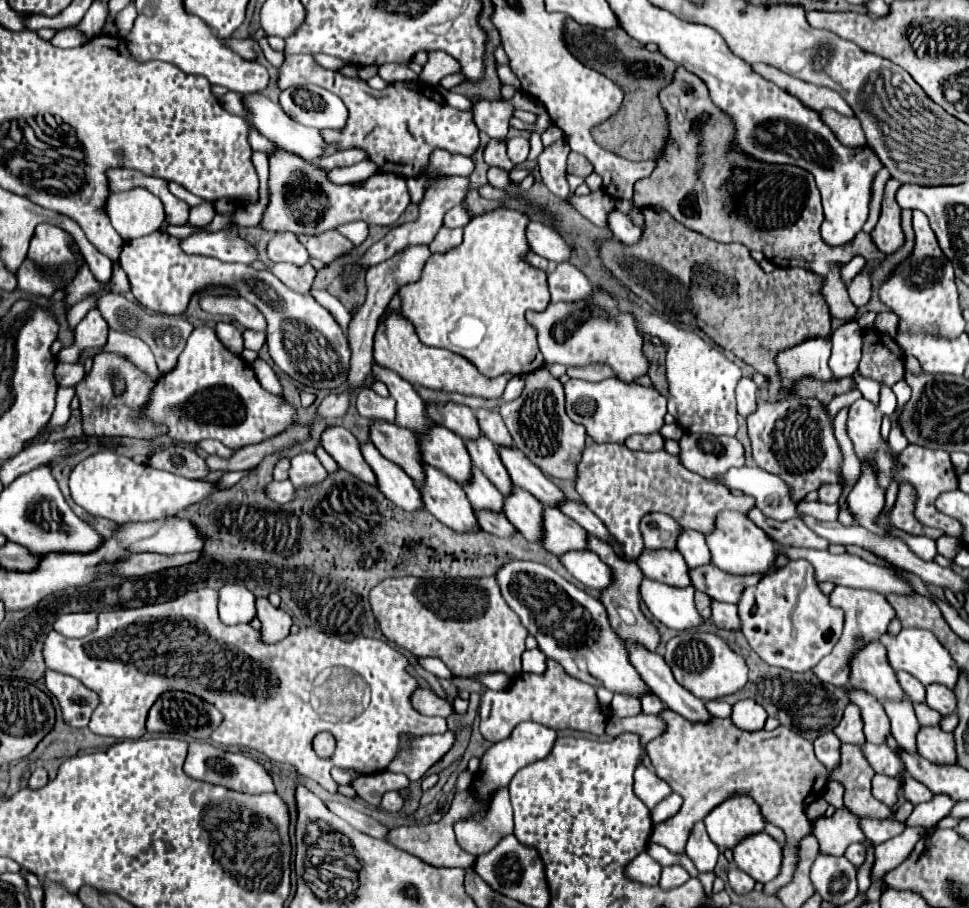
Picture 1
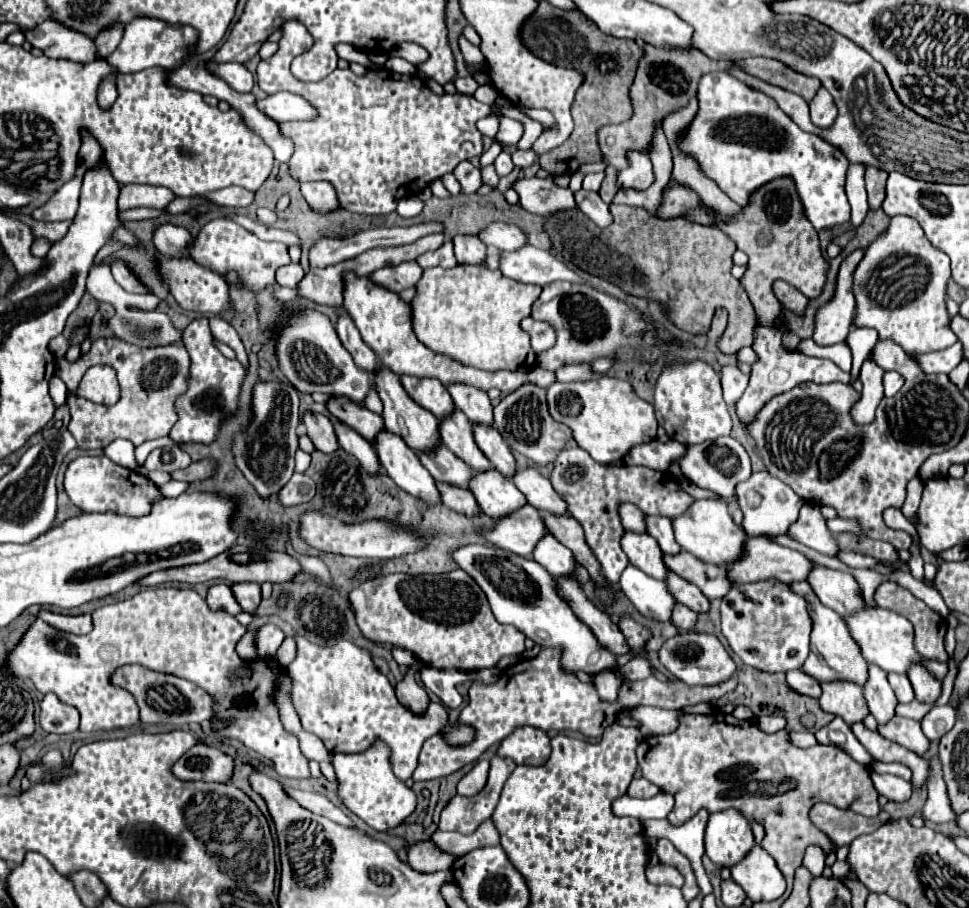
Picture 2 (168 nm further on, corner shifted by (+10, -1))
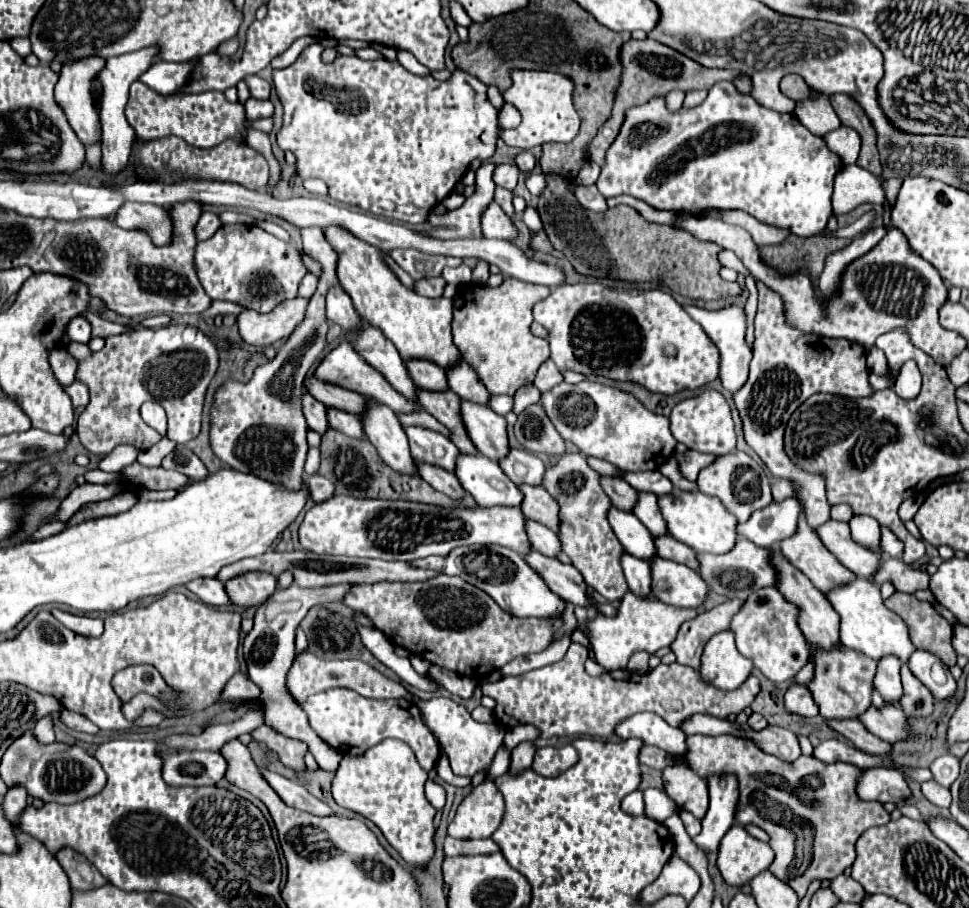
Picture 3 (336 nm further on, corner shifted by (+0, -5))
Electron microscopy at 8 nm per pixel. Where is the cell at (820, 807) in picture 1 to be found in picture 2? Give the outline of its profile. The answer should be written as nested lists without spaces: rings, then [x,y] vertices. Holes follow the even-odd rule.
[[[818,803],[810,811],[810,819],[820,831],[824,831],[832,841],[836,841],[836,845],[848,845],[858,835],[872,833],[874,829],[878,829],[878,825],[886,823],[890,815],[886,811],[880,811],[879,815],[868,819],[848,809],[838,809],[828,803]]]

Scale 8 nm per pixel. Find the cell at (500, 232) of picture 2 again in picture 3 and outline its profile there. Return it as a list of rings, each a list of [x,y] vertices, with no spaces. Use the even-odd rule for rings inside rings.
[[[492,201],[490,207],[482,215],[482,231],[488,239],[504,239],[512,241],[518,237],[518,229],[512,219]]]

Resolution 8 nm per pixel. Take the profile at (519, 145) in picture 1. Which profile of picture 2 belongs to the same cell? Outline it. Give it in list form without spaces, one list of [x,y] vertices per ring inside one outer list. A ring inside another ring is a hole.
[[[502,151],[502,153],[496,157],[496,161],[494,161],[494,167],[496,167],[496,173],[498,173],[498,177],[504,177],[504,175],[508,175],[508,173],[514,169],[514,163],[512,163],[512,157],[510,157],[510,153],[508,153],[508,151]]]

